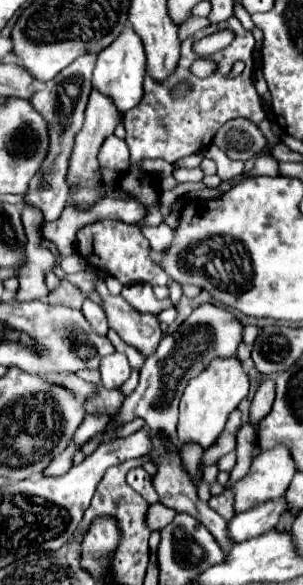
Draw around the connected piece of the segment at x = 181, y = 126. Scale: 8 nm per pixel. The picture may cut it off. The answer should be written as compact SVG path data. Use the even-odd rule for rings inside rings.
M233 16L231 20L227 20L223 24L211 24L209 28L199 30L193 38L183 42L181 60L179 60L179 66L177 66L171 80L165 80L163 84L157 84L149 76L145 76L145 96L143 96L143 100L139 102L139 106L125 112L125 122L123 124L127 128L127 146L131 150L133 166L125 174L125 178L121 180L123 190L129 190L131 194L135 194L137 202L149 206L149 216L143 220L145 224L149 224L149 226L161 224L163 216L161 216L159 208L155 206L155 200L159 198L159 192L155 192L155 188L153 188L153 176L143 174L137 168L137 162L141 162L145 158L161 158L161 160L167 160L167 162L175 162L175 160L179 160L183 156L189 156L189 154L195 154L195 152L207 148L211 144L215 132L225 122L229 122L233 118L249 118L255 124L259 124L265 118L263 102L261 102L261 98L259 98L259 94L255 90L255 84L253 84L253 46L255 46L253 34L247 32L241 26L241 22ZM217 30L231 30L235 34L235 40L227 48L223 48L223 50L219 50L219 52L215 52L211 56L215 62L219 62L219 70L211 78L201 80L201 78L193 76L189 72L191 62L197 58L195 52L191 50L191 44L197 40L197 36L209 36L209 34L213 34ZM237 60L245 62L243 74L239 78L227 78L227 74L231 72L231 66ZM181 82L187 82L191 86L191 92L187 92L181 98L175 98L171 92Z

